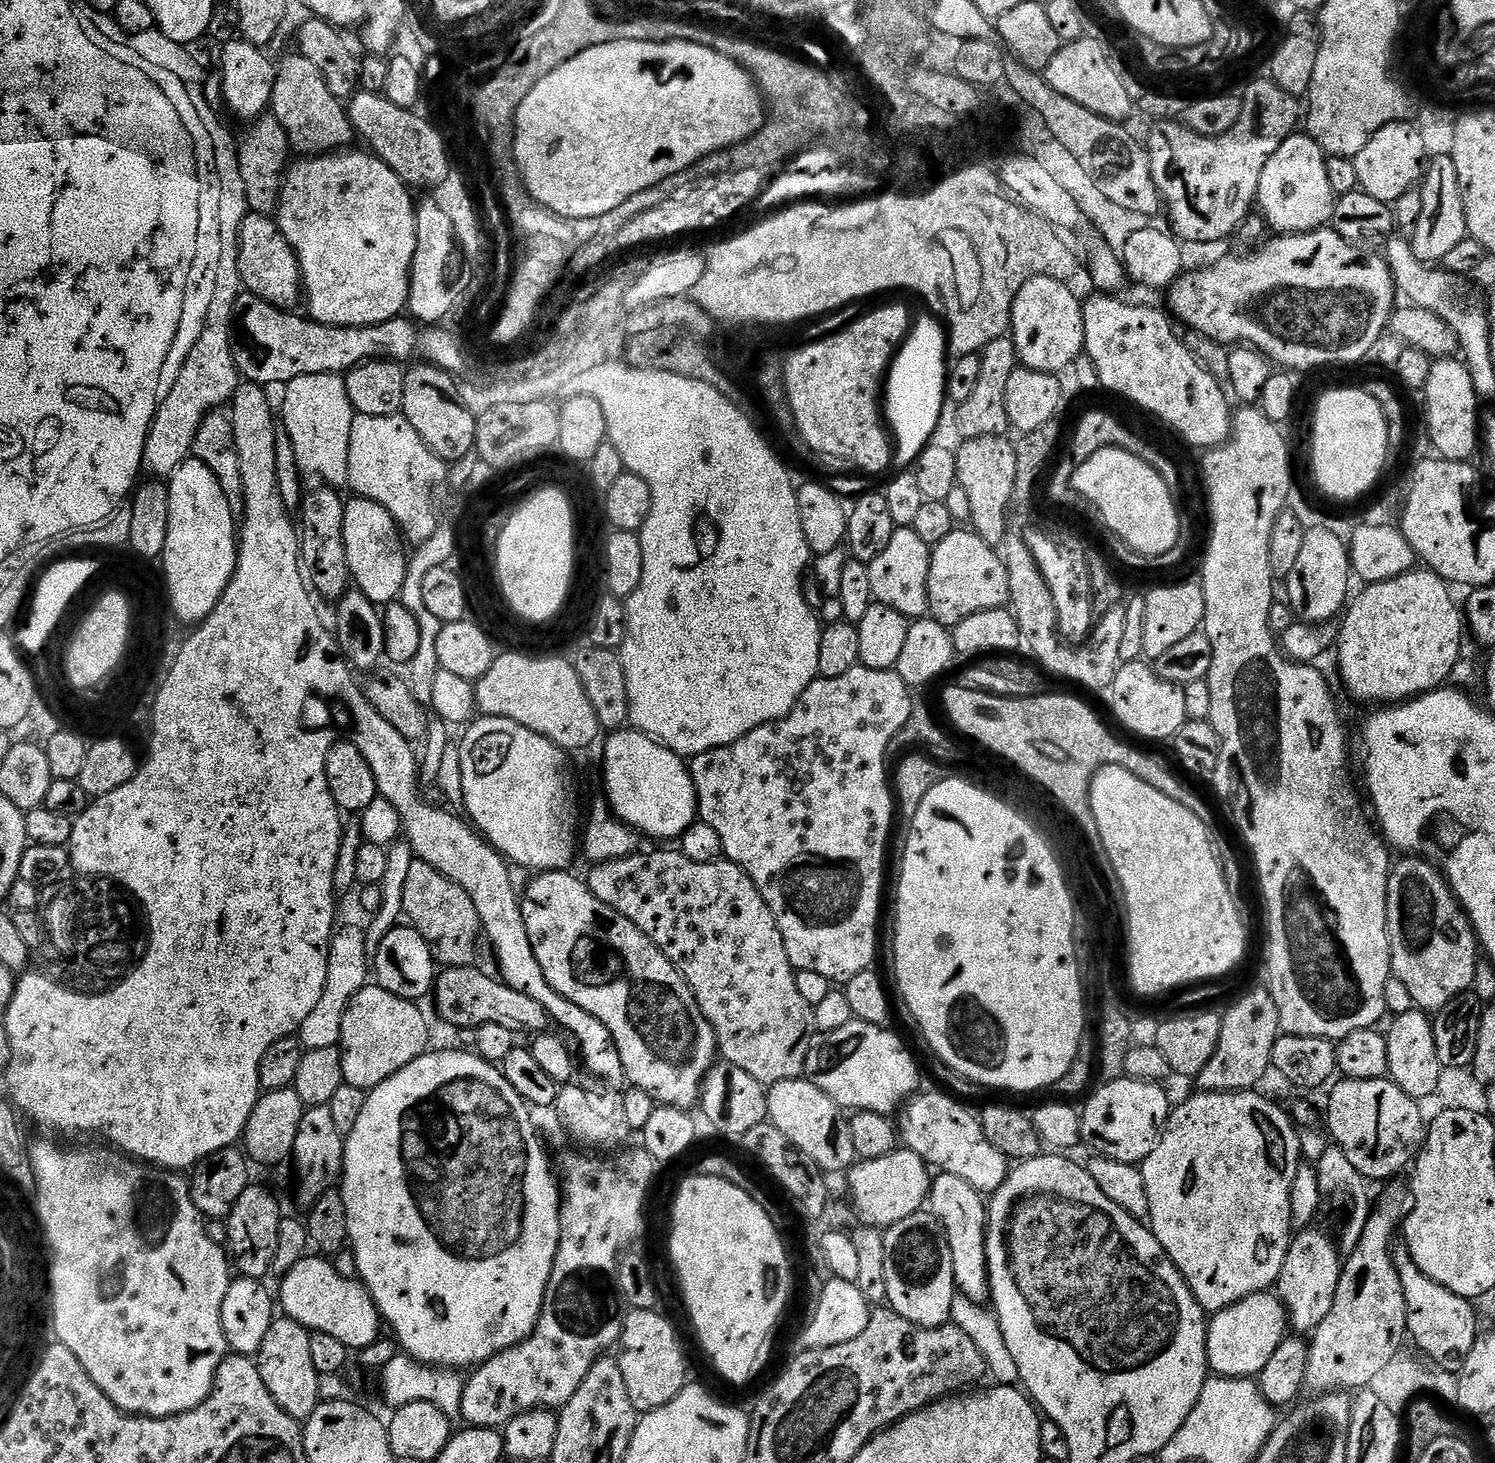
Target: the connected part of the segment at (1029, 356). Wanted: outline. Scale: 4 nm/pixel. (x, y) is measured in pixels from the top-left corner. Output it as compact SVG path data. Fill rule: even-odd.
M1034 278L1018 290L1012 302L1010 319L1010 339L1016 347L1017 361L1031 372L1048 372L1060 374L1063 368L1071 369L1084 352L1084 316L1082 304L1074 293L1068 289L1067 283L1050 278Z

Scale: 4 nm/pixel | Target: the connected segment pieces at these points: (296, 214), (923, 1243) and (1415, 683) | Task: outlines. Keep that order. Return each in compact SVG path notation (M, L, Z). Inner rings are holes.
M336 155L301 159L301 164L294 165L285 174L280 188L278 228L298 257L302 288L305 293L308 291L311 319L329 328L374 327L399 317L405 309L414 212L404 201L405 189L400 181L382 161L371 155Z
M919 1215L902 1218L902 1222L894 1222L894 1226L883 1229L882 1289L888 1299L887 1307L893 1315L915 1328L942 1328L949 1321L952 1303L958 1298L958 1289L951 1267L945 1261L944 1264L940 1261L940 1252L920 1219Z
M1413 570L1381 584L1369 584L1356 601L1353 599L1347 605L1334 656L1340 659L1340 676L1354 699L1365 700L1368 704L1395 706L1425 692L1434 692L1447 681L1450 670L1461 659L1460 639L1466 636L1461 609L1458 604L1456 608L1452 601L1445 581L1431 570L1420 571Z

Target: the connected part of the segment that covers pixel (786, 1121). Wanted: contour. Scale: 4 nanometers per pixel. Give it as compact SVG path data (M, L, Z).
M806 1078L778 1082L771 1085L767 1093L767 1119L771 1124L821 1173L834 1171L840 1160L840 1152L836 1149L836 1103Z

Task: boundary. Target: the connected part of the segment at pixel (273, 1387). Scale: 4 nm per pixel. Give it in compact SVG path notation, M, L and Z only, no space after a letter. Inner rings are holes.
M287 1318L273 1319L254 1363L258 1379L273 1405L292 1420L303 1422L312 1417L318 1406L316 1380L308 1357L310 1336L300 1325ZM316 1379L316 1380L315 1380ZM284 1411L284 1412L283 1412Z

